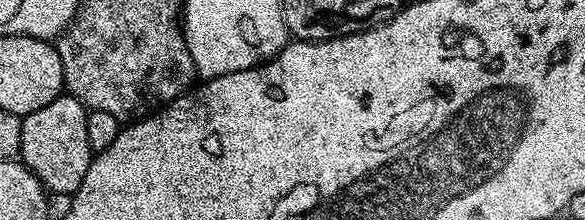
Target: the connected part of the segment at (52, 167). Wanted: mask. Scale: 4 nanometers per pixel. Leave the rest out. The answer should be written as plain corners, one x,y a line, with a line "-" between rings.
61,94
49,106
22,117
19,156
48,193
70,197
81,186
85,170
89,170
93,153
89,146
88,111
77,98

